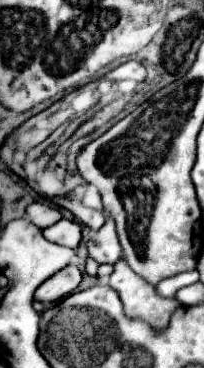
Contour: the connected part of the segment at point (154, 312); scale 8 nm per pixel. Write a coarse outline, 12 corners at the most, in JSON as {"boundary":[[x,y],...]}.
{"boundary":[[115,265],[109,285],[121,295],[125,313],[165,329],[177,299],[155,287],[129,265]]}

